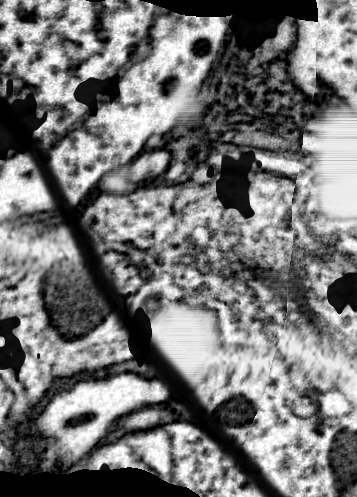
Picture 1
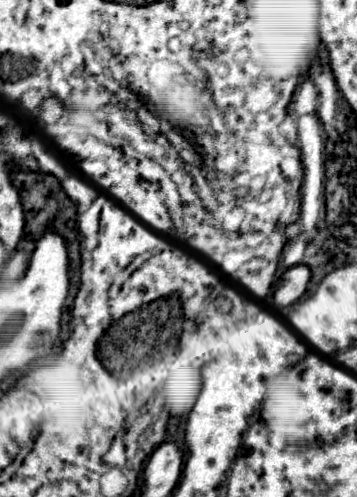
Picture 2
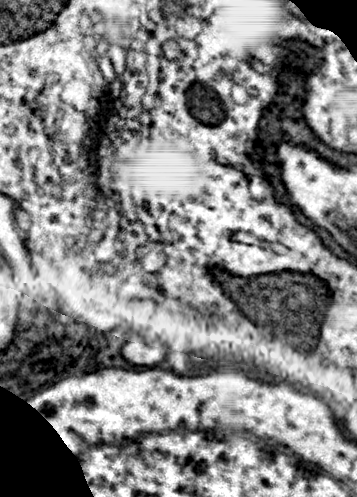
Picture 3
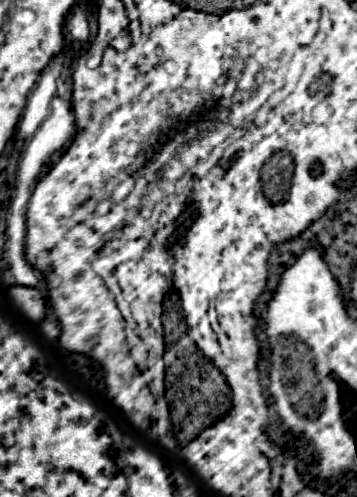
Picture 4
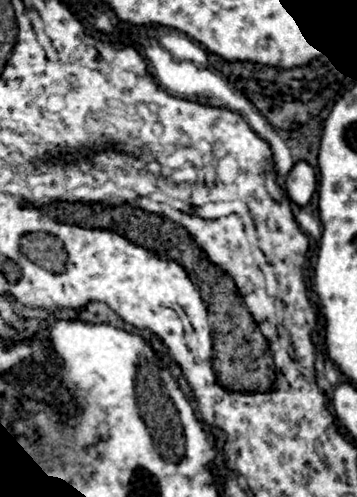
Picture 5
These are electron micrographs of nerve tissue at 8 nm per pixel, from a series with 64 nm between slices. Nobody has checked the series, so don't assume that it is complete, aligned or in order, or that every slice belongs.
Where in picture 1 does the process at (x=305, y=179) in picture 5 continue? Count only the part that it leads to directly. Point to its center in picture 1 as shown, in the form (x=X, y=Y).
(x=148, y=167)

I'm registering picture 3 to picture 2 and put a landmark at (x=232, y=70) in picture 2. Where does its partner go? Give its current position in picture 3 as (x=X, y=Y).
(x=25, y=135)

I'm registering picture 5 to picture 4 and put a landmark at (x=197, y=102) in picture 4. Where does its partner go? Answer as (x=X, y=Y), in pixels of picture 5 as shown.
(x=60, y=146)

